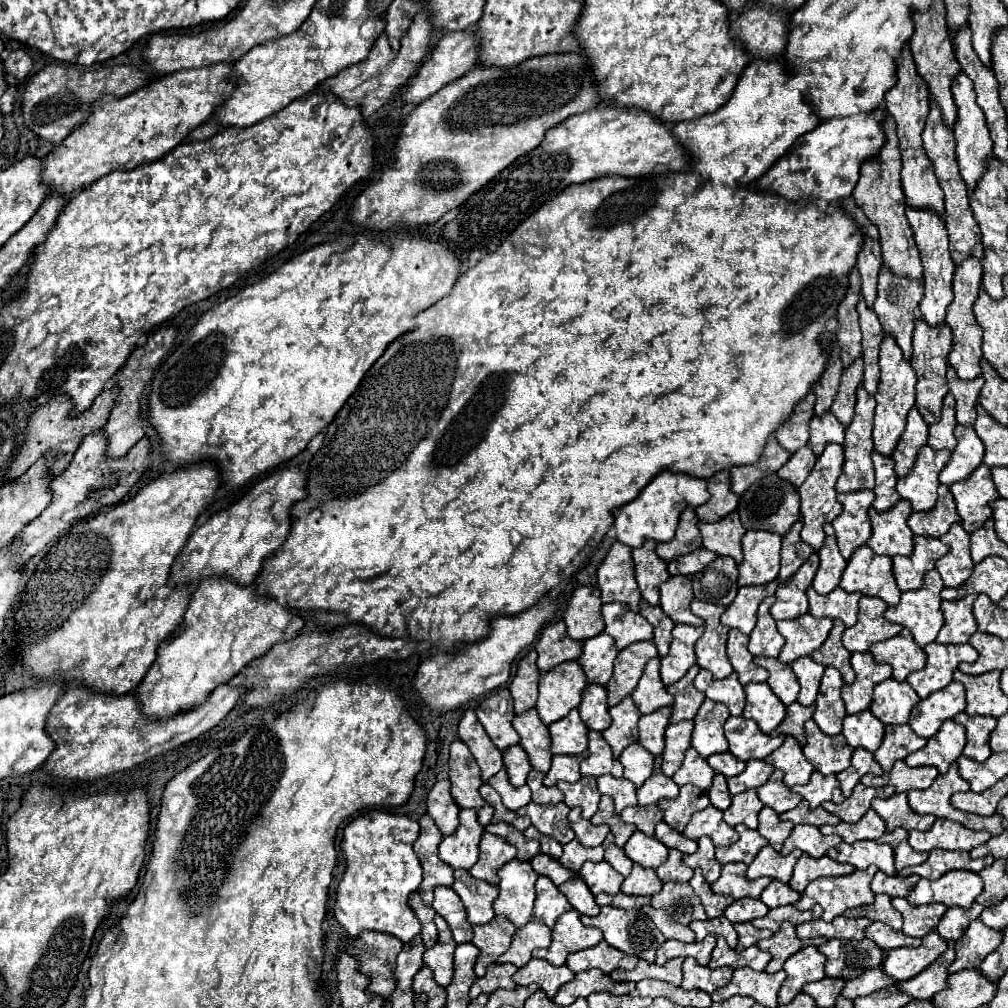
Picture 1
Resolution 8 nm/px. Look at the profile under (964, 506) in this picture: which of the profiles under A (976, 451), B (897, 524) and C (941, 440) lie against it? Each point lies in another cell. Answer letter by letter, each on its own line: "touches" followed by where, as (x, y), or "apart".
A: touches (969, 476)
B: apart
C: apart

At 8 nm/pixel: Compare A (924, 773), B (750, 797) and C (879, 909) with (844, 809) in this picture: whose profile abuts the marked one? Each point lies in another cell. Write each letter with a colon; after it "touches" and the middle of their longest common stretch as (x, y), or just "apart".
A: touches (879, 786)
B: apart
C: apart

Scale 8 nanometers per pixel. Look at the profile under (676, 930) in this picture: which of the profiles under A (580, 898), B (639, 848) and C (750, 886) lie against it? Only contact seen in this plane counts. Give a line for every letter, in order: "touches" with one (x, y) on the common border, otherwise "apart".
A: apart
B: apart
C: apart

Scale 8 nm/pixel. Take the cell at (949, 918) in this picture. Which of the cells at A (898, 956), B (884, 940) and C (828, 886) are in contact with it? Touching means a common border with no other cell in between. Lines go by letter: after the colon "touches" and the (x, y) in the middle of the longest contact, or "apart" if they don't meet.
A: touches (940, 936)
B: apart
C: apart

